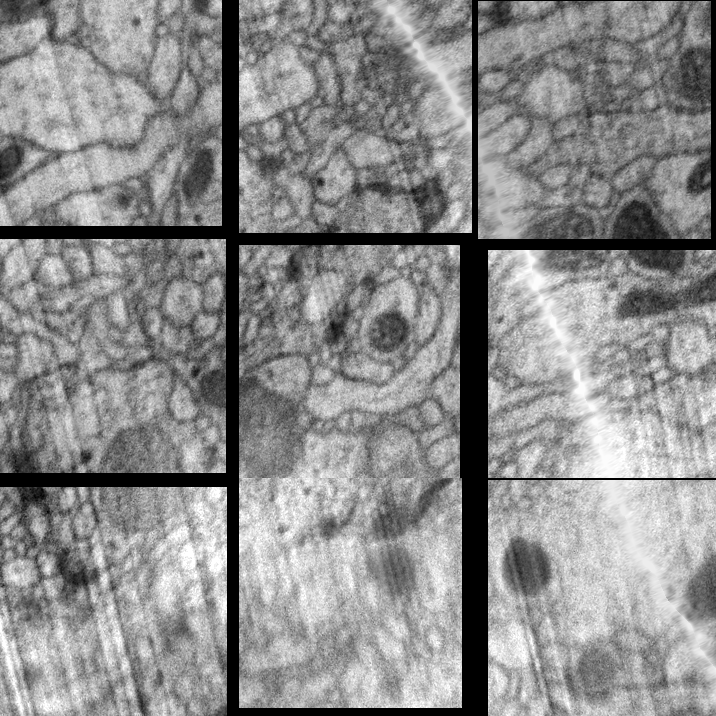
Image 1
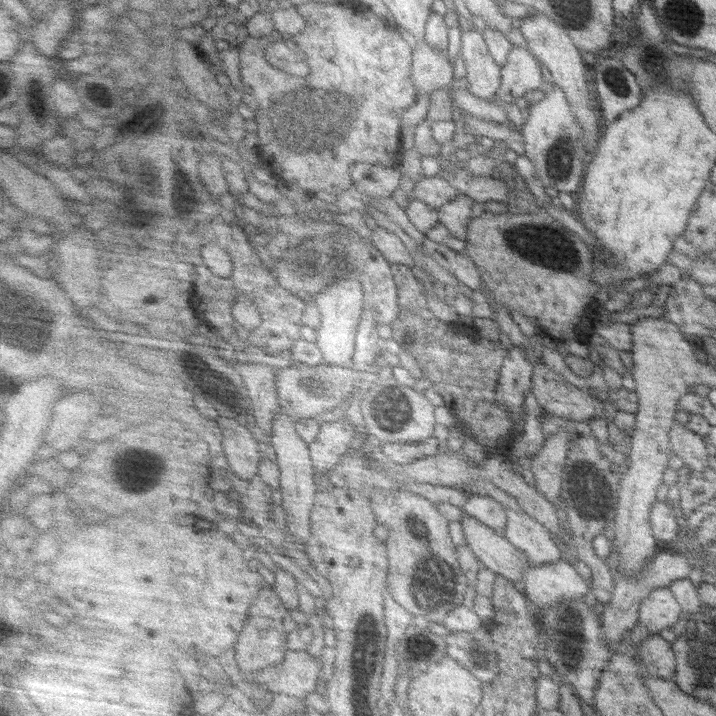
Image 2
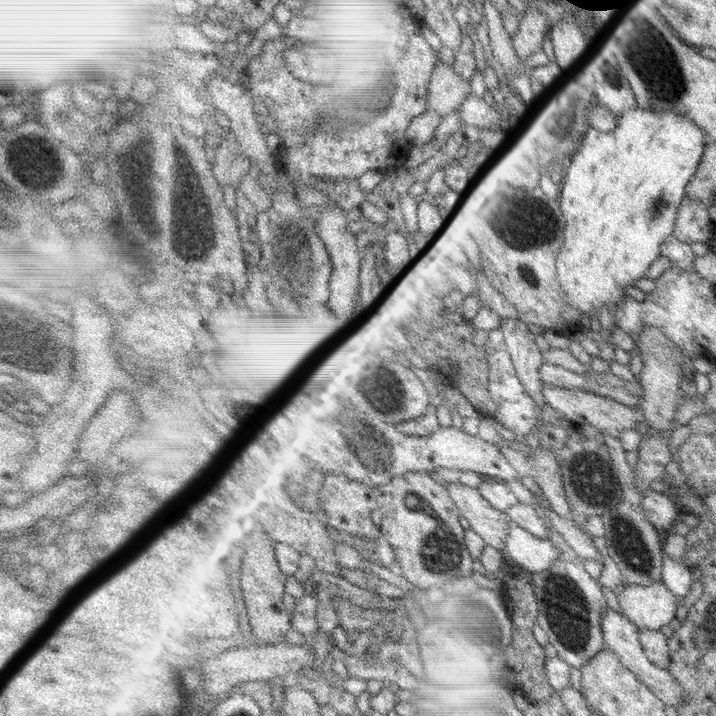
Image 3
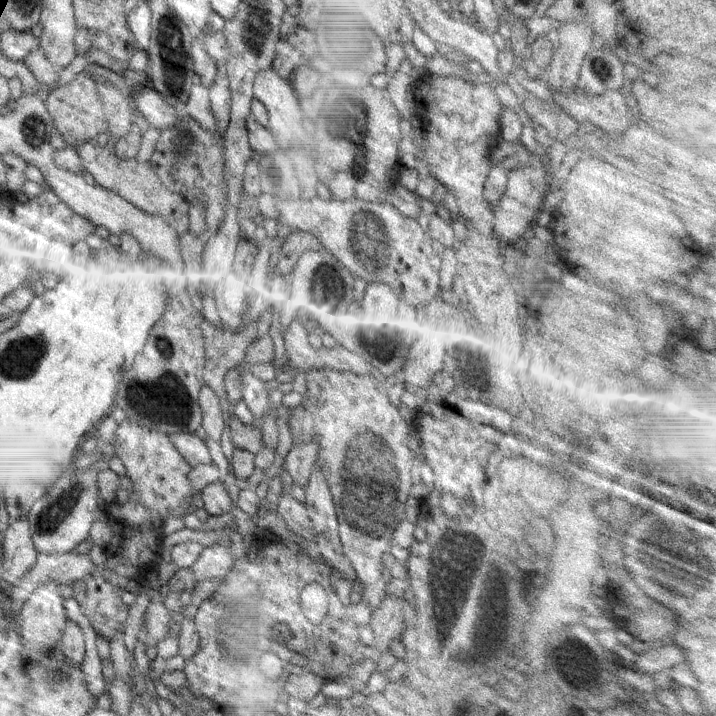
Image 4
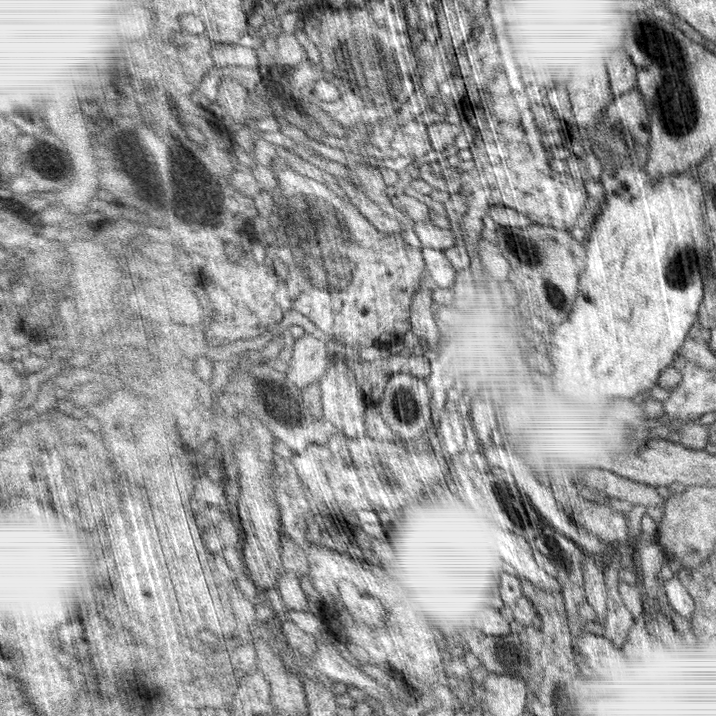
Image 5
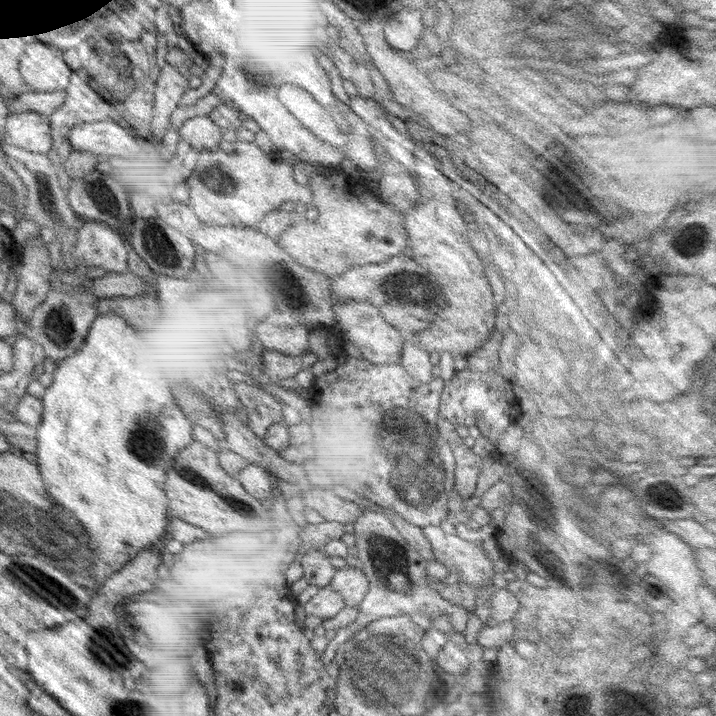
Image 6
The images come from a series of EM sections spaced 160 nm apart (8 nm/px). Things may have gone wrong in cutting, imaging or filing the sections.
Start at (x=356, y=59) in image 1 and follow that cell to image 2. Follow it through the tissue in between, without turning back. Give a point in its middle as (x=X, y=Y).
(x=690, y=448)

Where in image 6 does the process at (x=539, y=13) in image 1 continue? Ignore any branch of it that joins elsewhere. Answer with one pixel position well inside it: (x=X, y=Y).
(x=27, y=131)

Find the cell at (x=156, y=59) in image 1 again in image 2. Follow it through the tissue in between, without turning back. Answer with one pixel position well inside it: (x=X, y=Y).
(x=708, y=273)

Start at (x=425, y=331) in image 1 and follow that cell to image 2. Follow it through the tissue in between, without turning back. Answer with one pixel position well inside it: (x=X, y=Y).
(x=399, y=453)

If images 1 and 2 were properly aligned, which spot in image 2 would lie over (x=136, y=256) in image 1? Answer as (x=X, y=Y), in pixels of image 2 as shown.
(x=504, y=172)

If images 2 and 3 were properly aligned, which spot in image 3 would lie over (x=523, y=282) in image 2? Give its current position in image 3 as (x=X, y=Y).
(x=510, y=265)

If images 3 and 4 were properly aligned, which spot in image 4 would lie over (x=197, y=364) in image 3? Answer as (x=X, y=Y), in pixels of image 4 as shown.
(x=517, y=452)

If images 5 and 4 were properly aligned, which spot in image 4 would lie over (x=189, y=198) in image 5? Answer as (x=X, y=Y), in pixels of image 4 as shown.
(x=461, y=569)

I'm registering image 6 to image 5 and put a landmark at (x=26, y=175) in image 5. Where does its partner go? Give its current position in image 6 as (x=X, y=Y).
(x=686, y=487)

